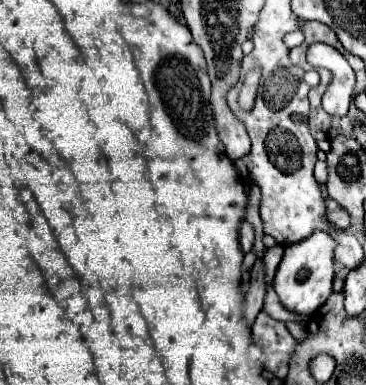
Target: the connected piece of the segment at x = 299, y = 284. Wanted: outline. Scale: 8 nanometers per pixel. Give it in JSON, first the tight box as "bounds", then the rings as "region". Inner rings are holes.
{"bounds":[273,230,335,314],"region":[[[315,230],[303,242],[297,242],[285,248],[285,254],[273,278],[273,288],[281,304],[287,310],[299,312],[299,314],[313,314],[331,296],[333,292],[331,290],[333,288],[333,250],[335,250],[335,240],[323,230]]]}

